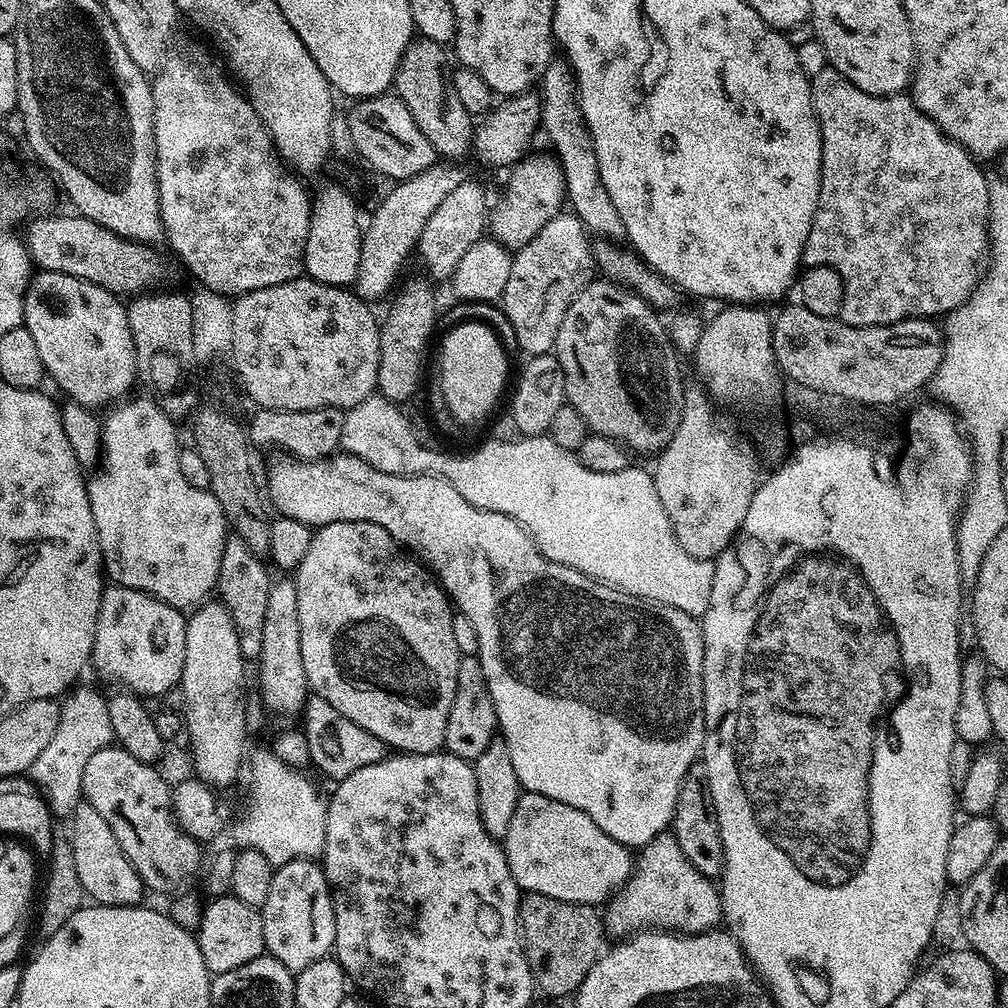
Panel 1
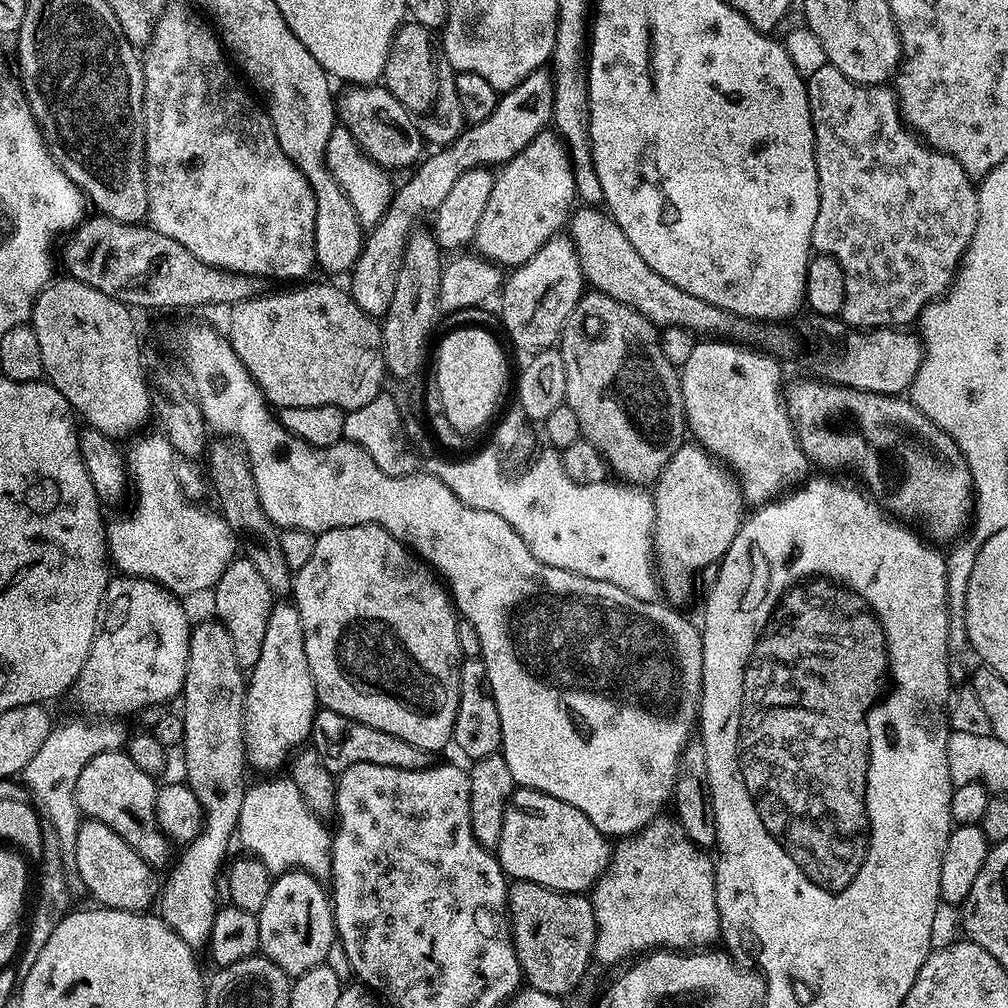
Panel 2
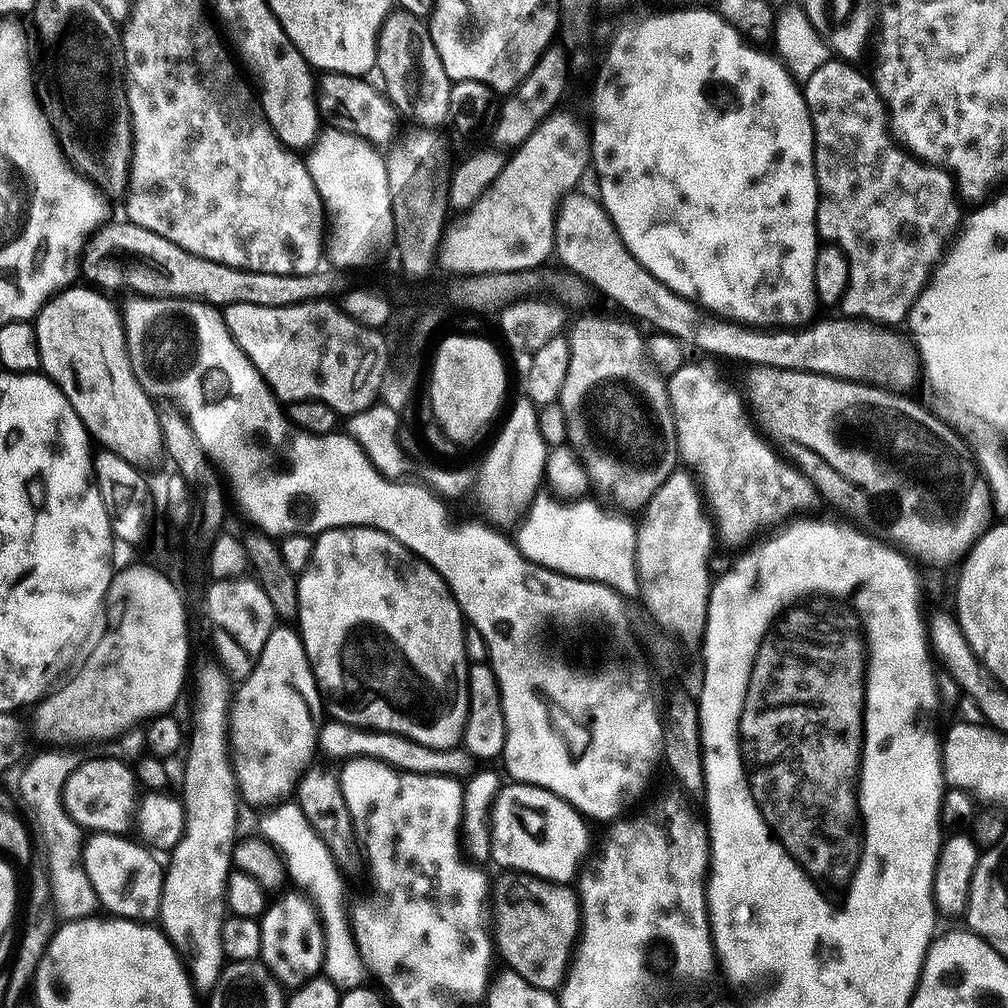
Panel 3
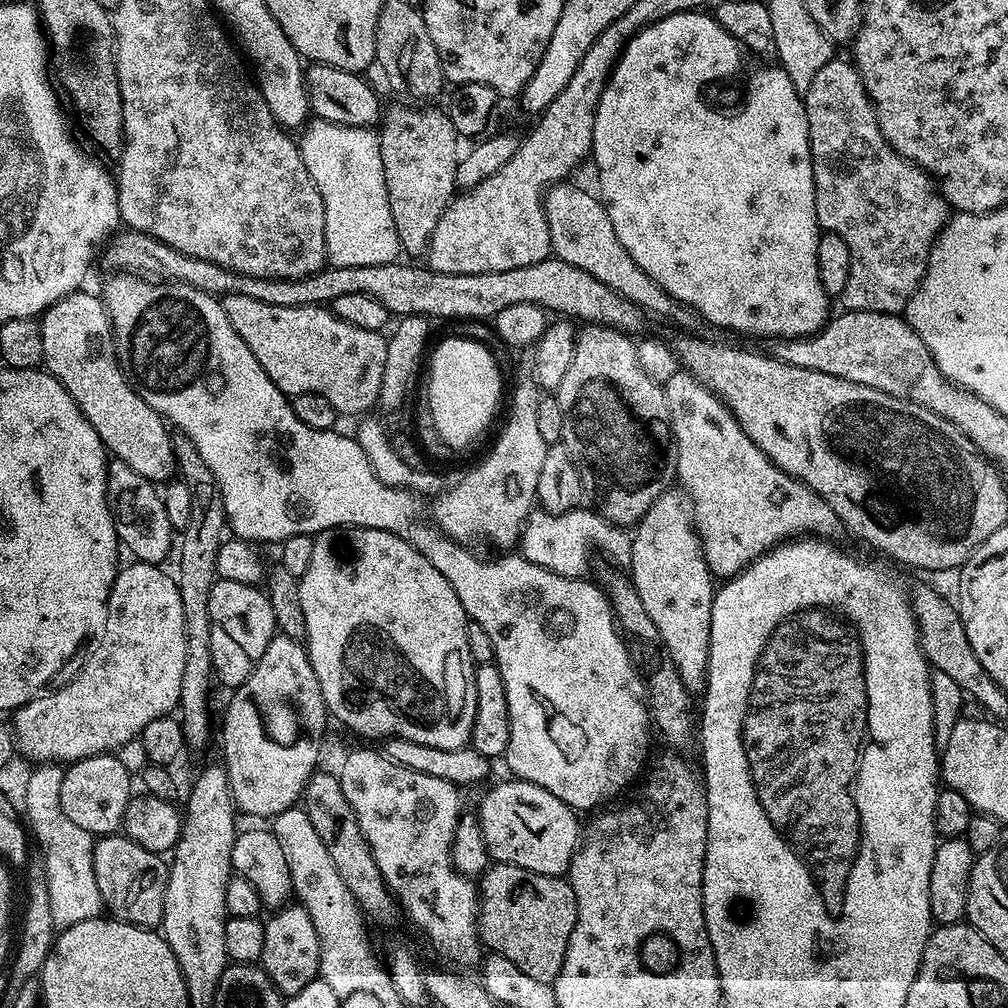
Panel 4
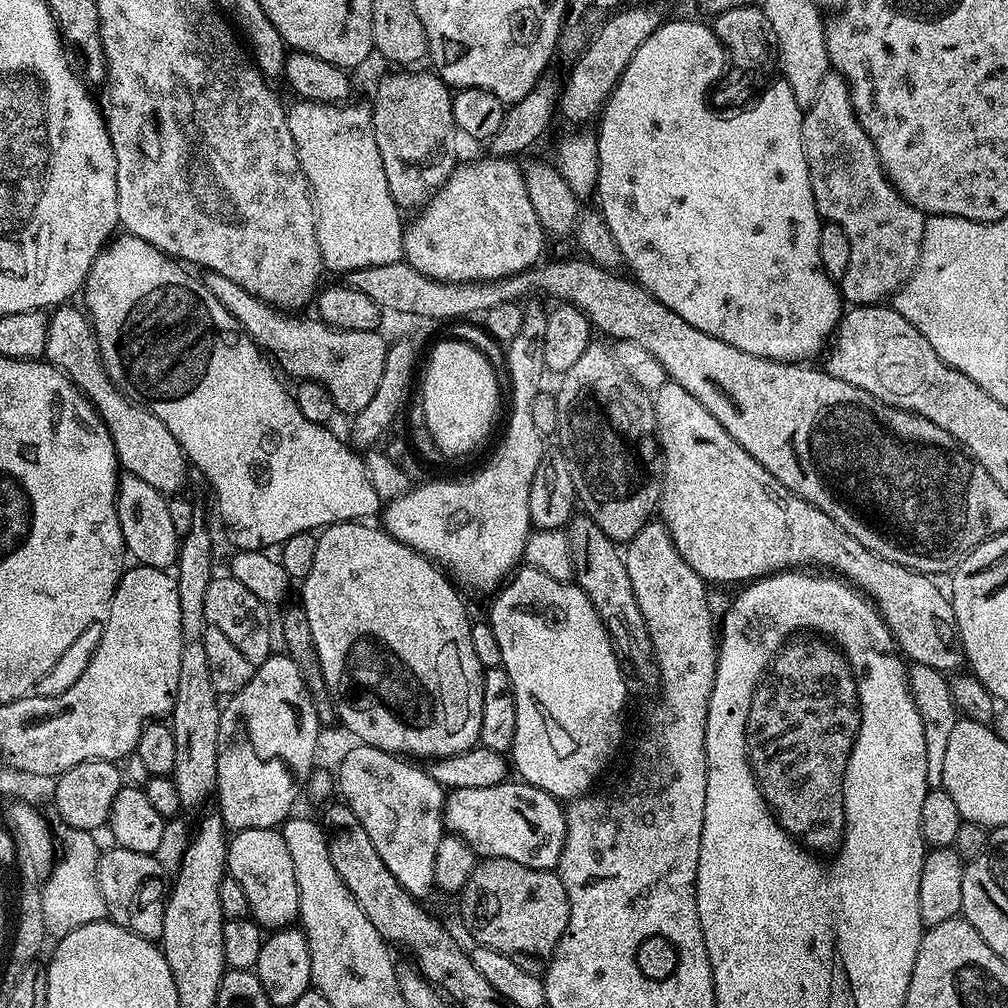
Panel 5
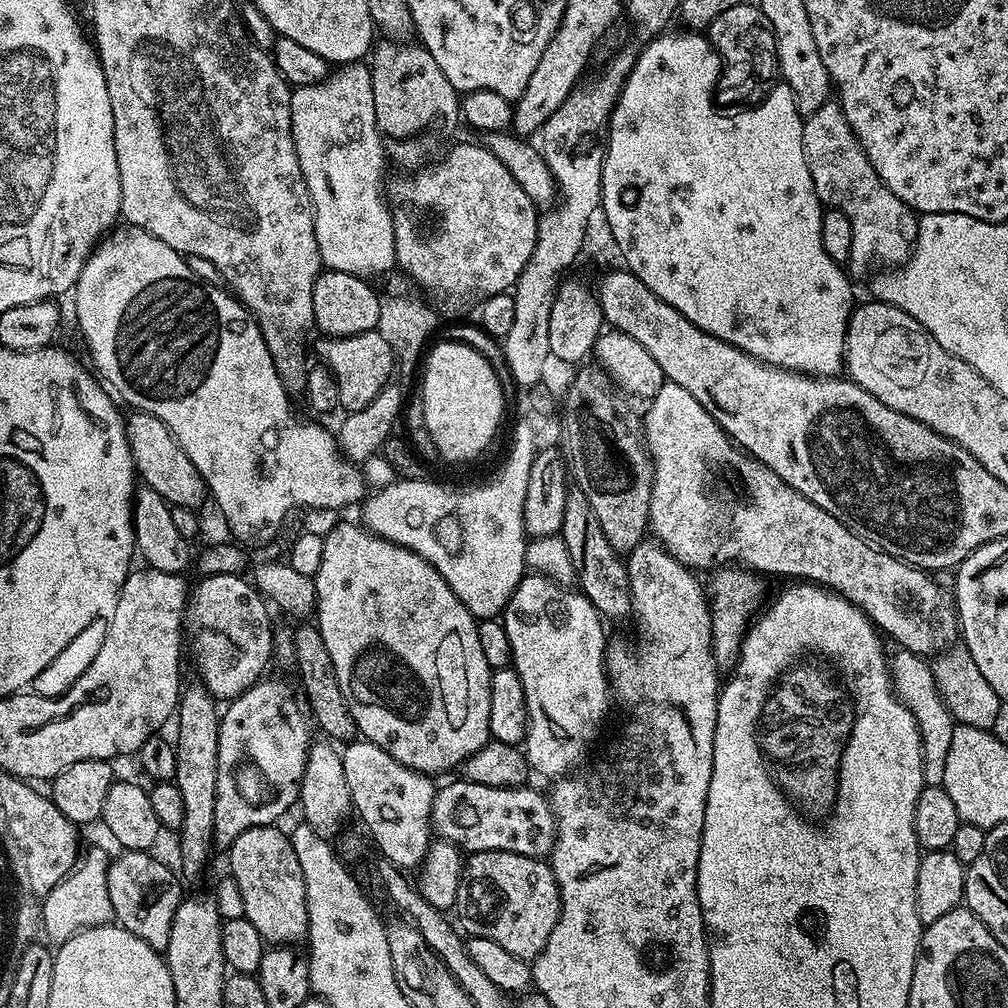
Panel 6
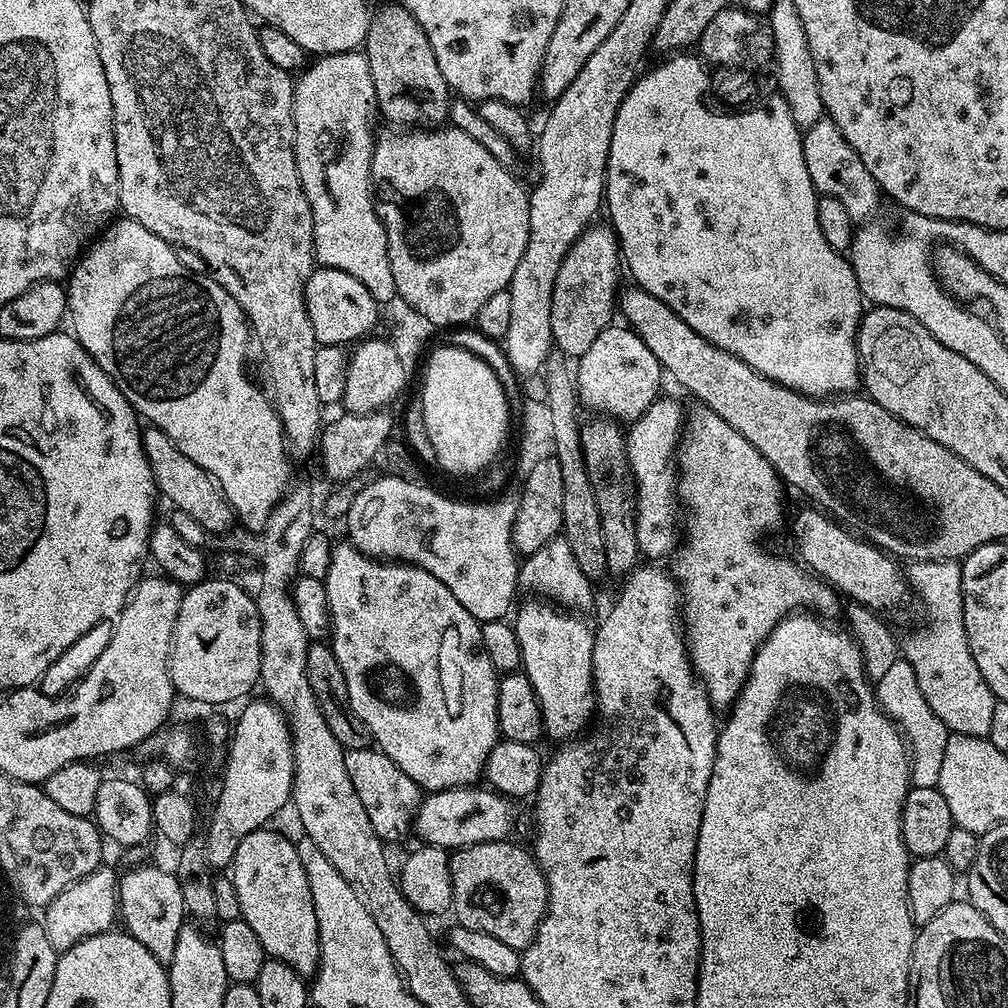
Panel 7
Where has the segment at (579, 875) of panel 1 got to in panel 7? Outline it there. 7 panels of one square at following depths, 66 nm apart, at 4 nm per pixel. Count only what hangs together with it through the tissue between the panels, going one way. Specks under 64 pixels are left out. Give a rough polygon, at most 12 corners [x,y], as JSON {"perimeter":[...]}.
{"perimeter":[[487,786],[427,793],[414,832],[455,850],[506,840],[509,797]]}

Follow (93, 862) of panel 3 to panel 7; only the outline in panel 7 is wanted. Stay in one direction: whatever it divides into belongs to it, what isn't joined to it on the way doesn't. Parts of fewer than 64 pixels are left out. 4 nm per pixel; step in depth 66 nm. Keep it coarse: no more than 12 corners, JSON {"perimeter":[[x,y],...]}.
{"perimeter":[[144,864],[118,880],[123,927],[158,962],[186,927],[175,871]]}

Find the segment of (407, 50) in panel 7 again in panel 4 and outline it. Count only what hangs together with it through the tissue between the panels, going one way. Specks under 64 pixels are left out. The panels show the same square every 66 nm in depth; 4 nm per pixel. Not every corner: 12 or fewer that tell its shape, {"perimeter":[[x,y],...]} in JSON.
{"perimeter":[[436,106],[387,109],[378,139],[401,249],[423,257],[457,191]]}

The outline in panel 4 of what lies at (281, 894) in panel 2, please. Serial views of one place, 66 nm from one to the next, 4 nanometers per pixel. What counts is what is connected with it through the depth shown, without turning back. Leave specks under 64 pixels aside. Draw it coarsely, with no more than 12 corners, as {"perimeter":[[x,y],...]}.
{"perimeter":[[303,906],[263,921],[259,963],[277,992],[320,975],[320,943]]}

